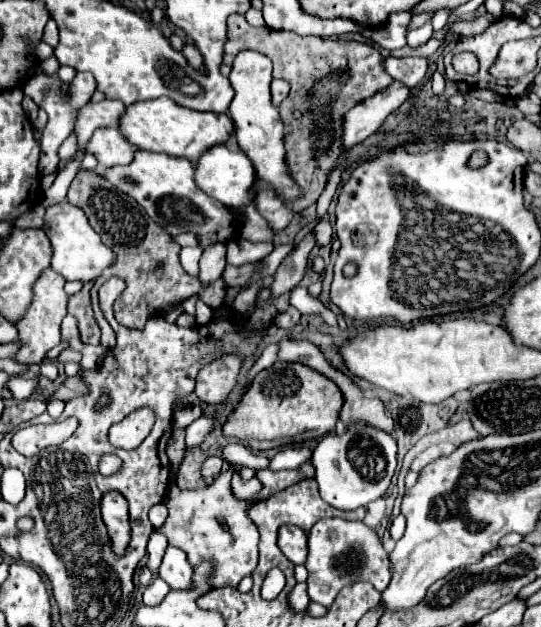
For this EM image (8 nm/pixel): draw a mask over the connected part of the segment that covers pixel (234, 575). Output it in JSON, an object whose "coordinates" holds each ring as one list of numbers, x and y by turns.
{"coordinates":[[304,463,298,469,292,471,258,471,258,479,262,481,264,489,250,501,240,501,232,495,230,483,228,483,228,471,222,473,212,485,196,491,180,489,176,483,170,483,166,489,164,503,168,507,168,517,162,527,158,527,158,533,166,535,168,545,180,547,186,551,192,567,196,567,200,561,212,559,216,563,216,573,212,577,214,587,236,587,242,577,250,575,254,567,258,565,258,529,248,517,248,509,252,503,262,501,288,485,294,485,296,481,314,477,314,469,308,463]]}

